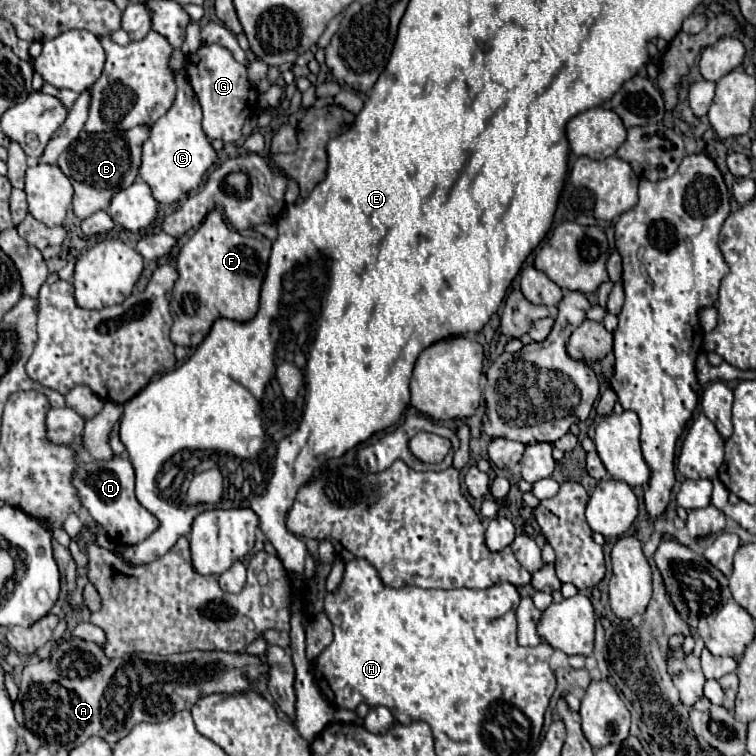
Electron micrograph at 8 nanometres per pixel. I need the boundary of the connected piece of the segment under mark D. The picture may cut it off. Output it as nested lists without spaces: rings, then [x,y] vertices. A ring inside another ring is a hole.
[[[113,456],[111,460],[83,460],[73,472],[73,486],[77,488],[81,506],[87,508],[91,518],[107,532],[113,544],[137,544],[151,536],[159,526],[159,520],[135,498],[135,468],[131,466],[129,458]]]

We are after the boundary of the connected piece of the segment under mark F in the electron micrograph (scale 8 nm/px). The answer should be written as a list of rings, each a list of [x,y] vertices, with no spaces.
[[[213,210],[177,256],[179,278],[171,296],[173,344],[195,350],[219,316],[239,322],[251,320],[259,308],[259,290],[269,254],[271,240],[241,236],[225,224],[221,212]]]

